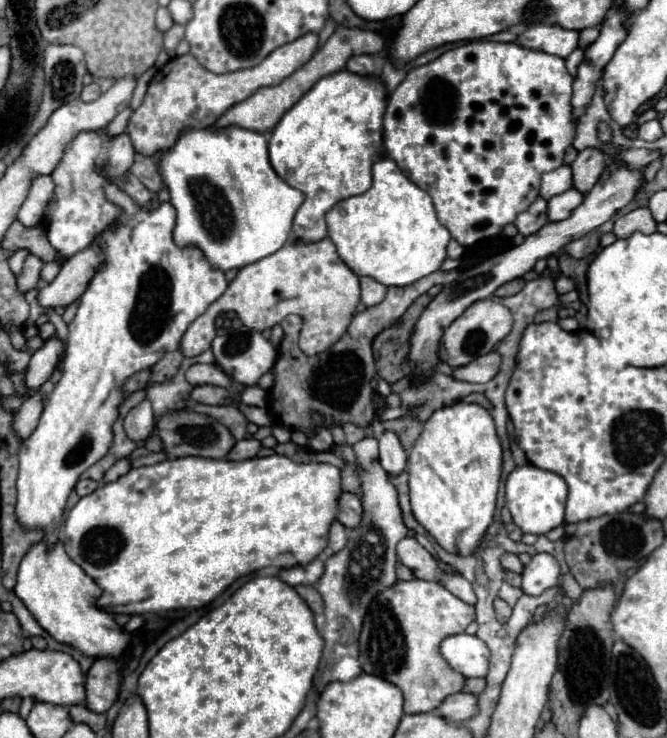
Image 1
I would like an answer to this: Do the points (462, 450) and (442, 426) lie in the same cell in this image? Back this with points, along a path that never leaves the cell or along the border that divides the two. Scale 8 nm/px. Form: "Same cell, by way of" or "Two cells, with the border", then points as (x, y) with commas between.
Same cell, by way of (460, 435), (448, 435)

